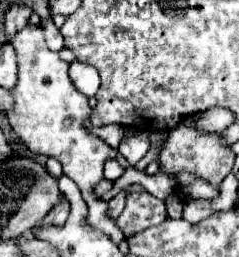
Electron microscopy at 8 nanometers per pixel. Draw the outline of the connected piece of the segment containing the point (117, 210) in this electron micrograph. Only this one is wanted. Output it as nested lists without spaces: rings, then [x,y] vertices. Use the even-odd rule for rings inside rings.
[[[121,190],[115,198],[111,198],[109,200],[109,214],[113,216],[113,218],[117,218],[121,212],[123,212],[123,208],[125,208],[125,198],[127,198],[127,190]]]

